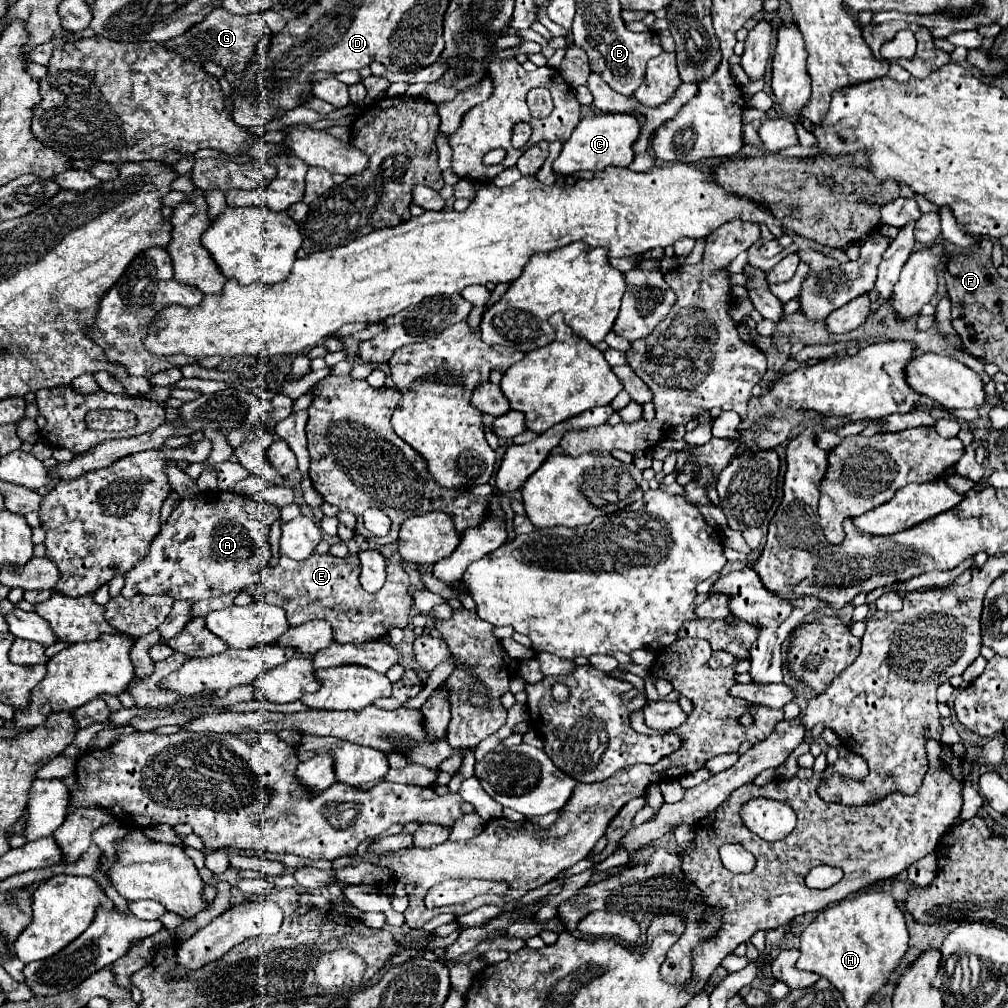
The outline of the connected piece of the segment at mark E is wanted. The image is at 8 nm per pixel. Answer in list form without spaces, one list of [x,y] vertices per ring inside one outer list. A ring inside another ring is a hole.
[[[313,553],[305,561],[293,561],[289,557],[279,557],[275,567],[269,567],[269,575],[261,575],[259,589],[261,597],[273,605],[287,611],[289,625],[301,625],[311,619],[325,619],[333,627],[333,639],[337,643],[365,643],[387,637],[393,627],[409,625],[409,607],[413,599],[409,597],[409,575],[399,563],[387,565],[387,581],[381,591],[365,593],[359,583],[361,565],[355,555],[345,559],[333,557],[329,553]],[[411,603],[411,605],[409,605]]]

